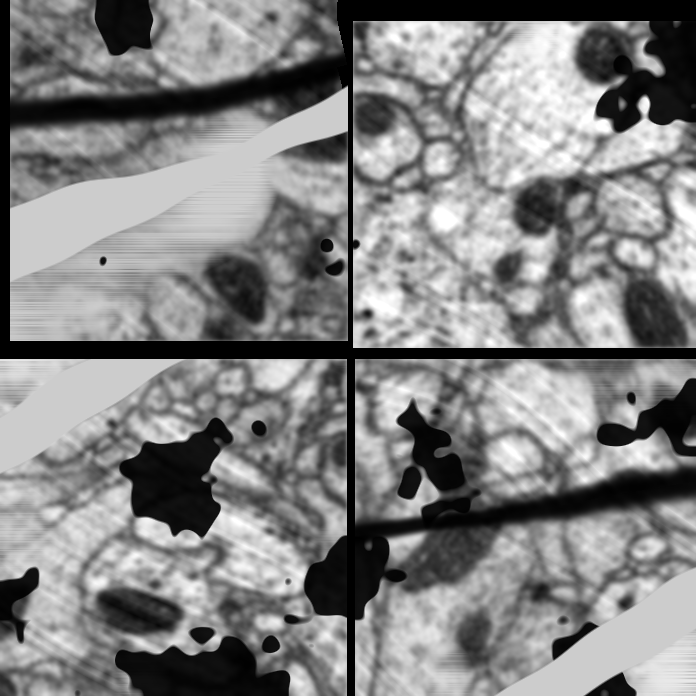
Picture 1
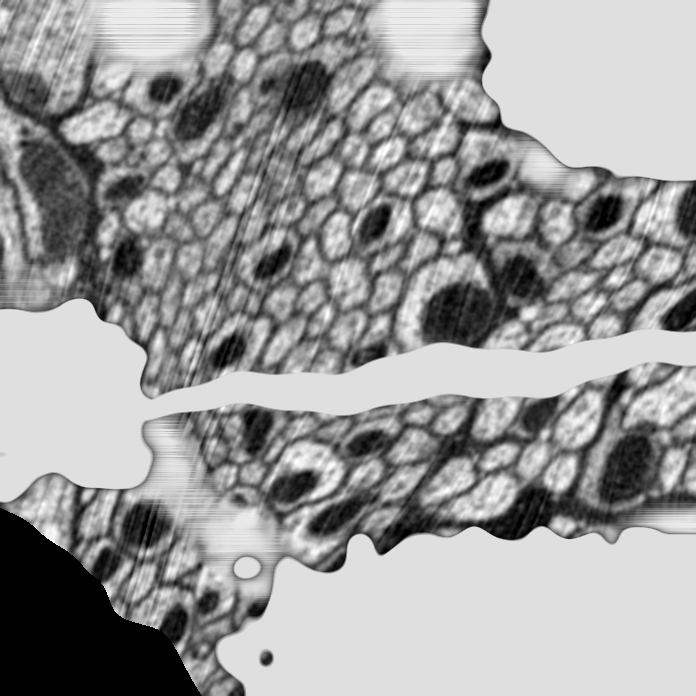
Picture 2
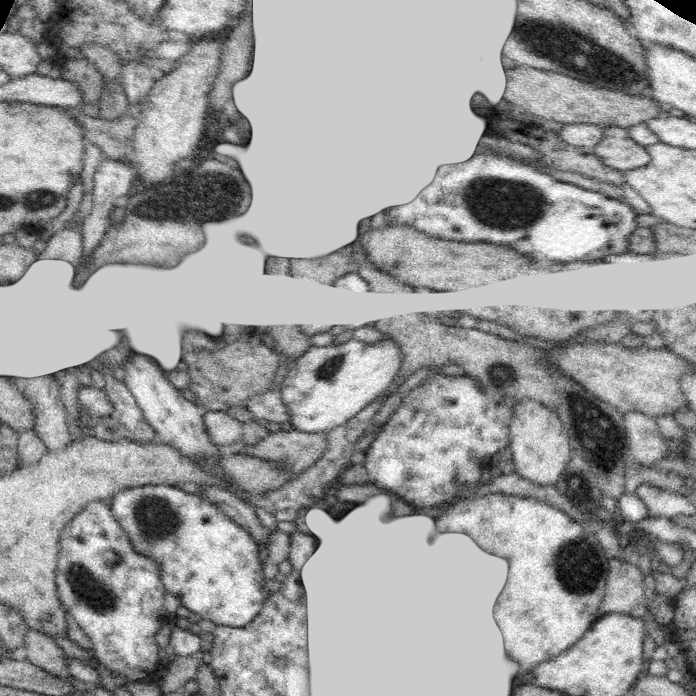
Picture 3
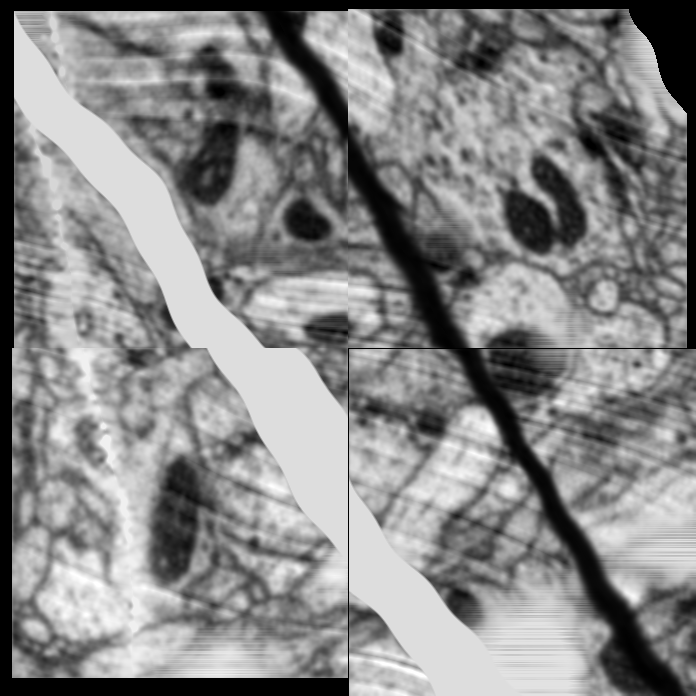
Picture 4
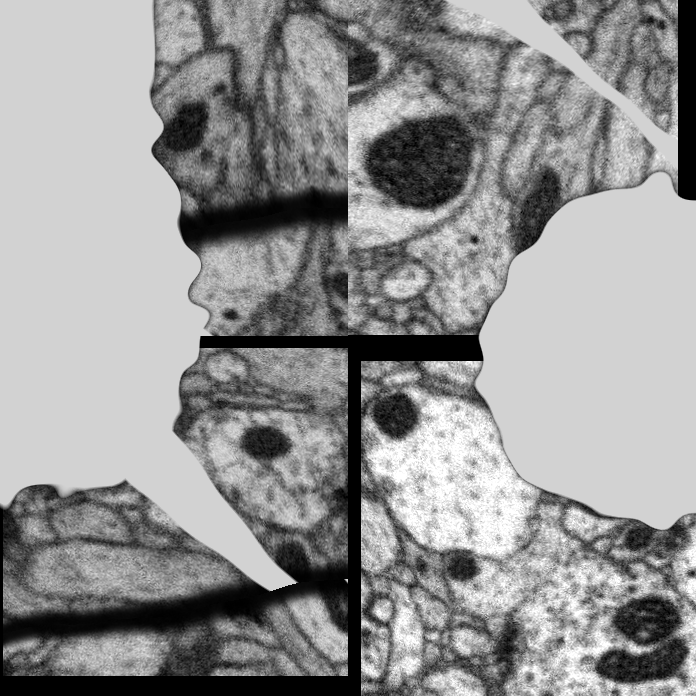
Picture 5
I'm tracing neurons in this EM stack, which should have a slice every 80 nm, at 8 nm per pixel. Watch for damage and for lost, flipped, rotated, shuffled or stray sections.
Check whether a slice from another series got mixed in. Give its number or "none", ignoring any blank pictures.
2

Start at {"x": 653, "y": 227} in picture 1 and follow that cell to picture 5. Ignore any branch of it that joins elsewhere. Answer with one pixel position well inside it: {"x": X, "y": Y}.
{"x": 367, "y": 537}

